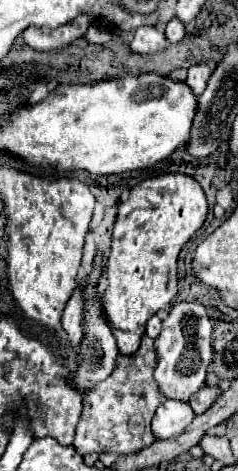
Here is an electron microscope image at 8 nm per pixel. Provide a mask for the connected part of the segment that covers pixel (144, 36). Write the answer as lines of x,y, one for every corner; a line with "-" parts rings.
141,26
135,30
135,36
131,40
131,50
137,54
157,54
165,50
167,40
165,34
155,30
153,26

